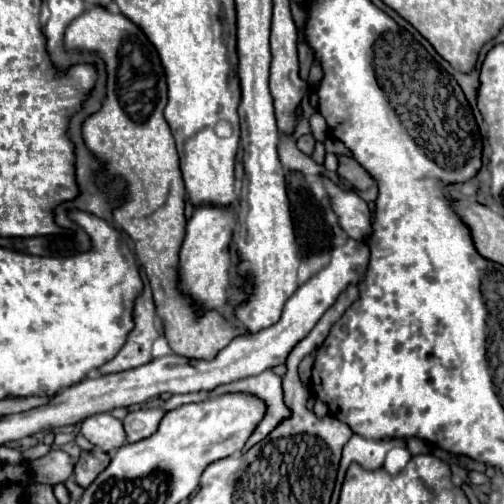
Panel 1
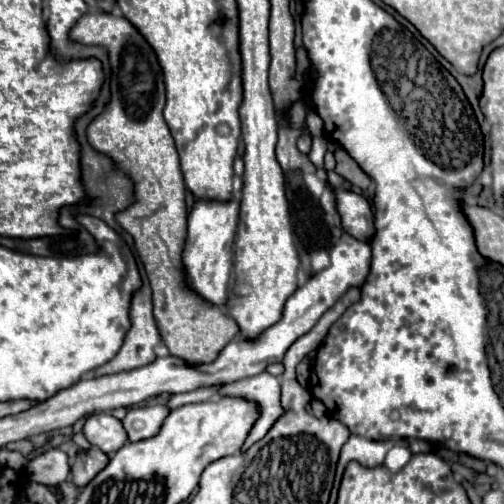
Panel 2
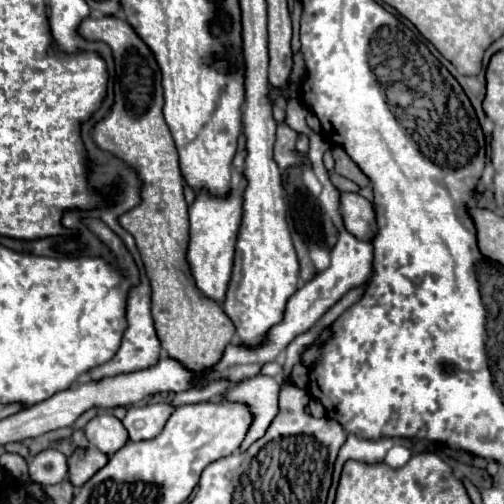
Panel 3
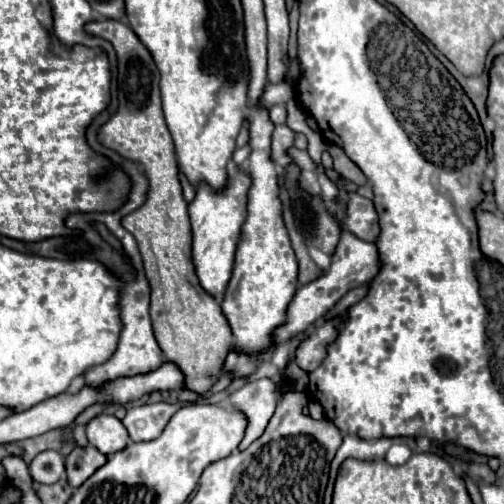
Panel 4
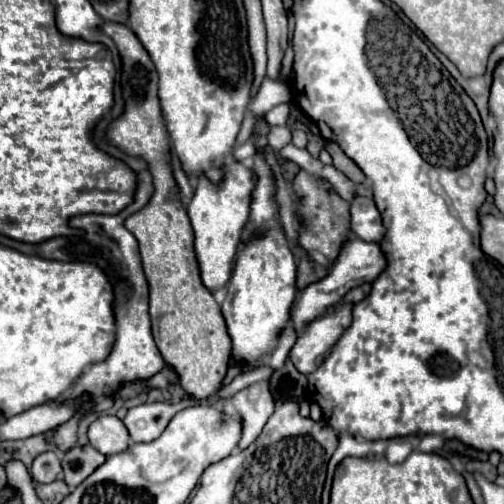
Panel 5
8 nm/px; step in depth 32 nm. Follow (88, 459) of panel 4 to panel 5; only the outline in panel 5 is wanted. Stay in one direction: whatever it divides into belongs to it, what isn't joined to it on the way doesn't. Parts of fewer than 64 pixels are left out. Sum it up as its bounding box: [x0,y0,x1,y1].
[60,444,106,488]

